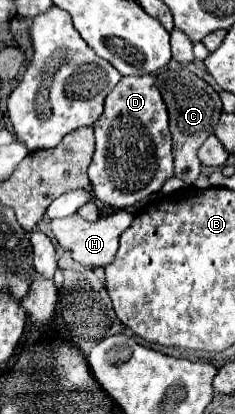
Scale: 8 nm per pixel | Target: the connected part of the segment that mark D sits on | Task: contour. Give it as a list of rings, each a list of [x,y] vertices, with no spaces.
[[[122,76],[106,96],[104,114],[94,124],[96,154],[88,176],[94,196],[112,208],[122,210],[160,192],[164,182],[174,176],[168,112],[154,80],[154,76]]]

